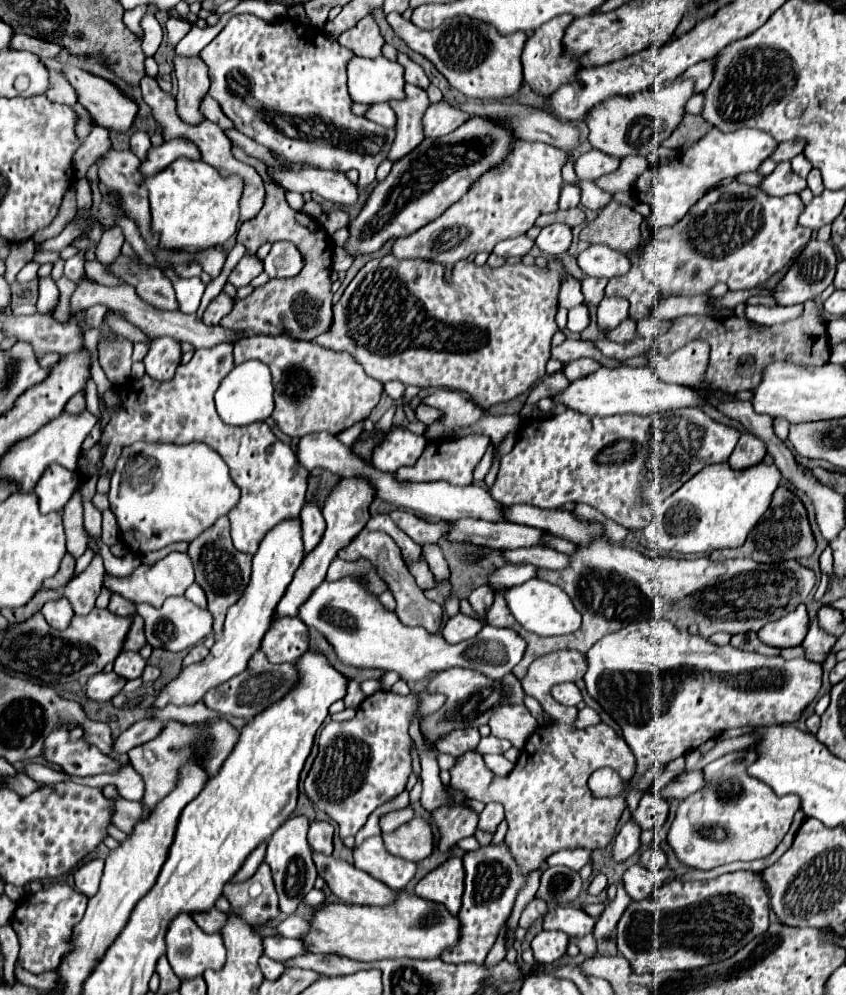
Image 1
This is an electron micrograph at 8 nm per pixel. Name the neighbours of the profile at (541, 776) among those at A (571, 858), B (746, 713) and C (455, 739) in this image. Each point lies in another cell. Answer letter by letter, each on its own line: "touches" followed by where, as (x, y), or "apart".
A: touches (568, 848)
B: touches (616, 772)
C: touches (466, 752)

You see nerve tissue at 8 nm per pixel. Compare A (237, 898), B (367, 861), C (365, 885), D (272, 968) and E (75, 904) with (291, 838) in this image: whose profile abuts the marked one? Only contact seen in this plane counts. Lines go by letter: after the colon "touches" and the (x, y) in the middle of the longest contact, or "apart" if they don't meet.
A: touches (274, 885)
B: apart
C: touches (314, 863)
D: apart
E: apart

